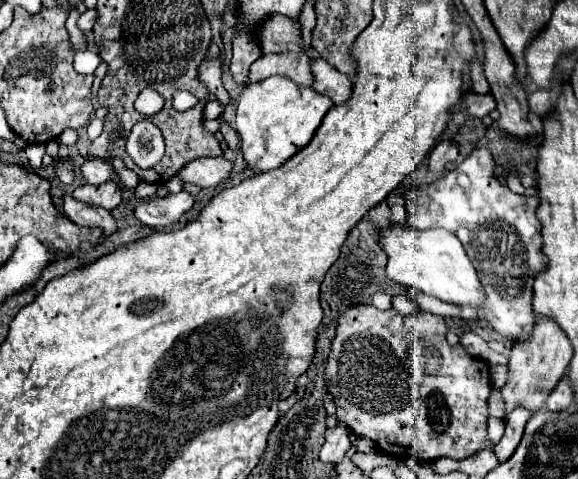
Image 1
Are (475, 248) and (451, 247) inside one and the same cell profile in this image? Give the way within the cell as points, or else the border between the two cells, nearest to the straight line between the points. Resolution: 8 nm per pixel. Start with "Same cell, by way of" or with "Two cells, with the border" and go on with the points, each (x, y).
Two cells, with the border (417, 228), (421, 230), (445, 229), (458, 237), (466, 250), (466, 255), (472, 260), (472, 265), (476, 268), (478, 279), (484, 287)

